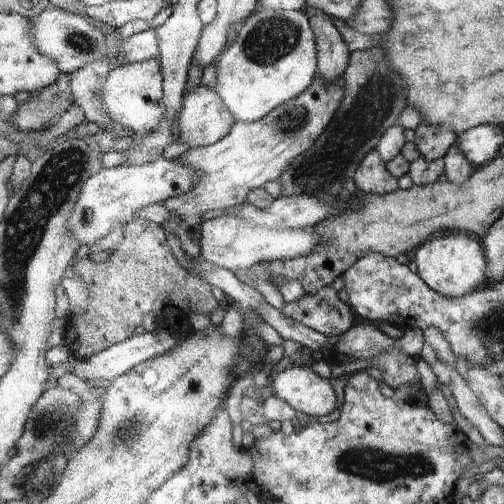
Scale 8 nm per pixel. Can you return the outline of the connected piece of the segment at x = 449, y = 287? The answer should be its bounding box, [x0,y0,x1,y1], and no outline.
[411,231,487,297]

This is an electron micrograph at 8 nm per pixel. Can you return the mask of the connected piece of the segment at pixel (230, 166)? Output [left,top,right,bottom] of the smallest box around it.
[162,76,343,261]

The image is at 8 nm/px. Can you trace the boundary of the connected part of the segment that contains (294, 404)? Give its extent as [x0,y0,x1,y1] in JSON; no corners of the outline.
[268,364,337,418]

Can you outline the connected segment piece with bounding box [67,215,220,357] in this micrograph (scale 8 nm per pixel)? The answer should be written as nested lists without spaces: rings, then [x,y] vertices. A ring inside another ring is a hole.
[[[141,215],[136,216],[123,226],[123,242],[118,249],[106,260],[100,263],[91,261],[90,259],[77,260],[76,265],[72,266],[70,275],[73,280],[83,282],[89,292],[89,301],[83,313],[72,314],[70,322],[67,326],[68,350],[71,356],[92,356],[100,353],[102,350],[108,349],[117,343],[127,341],[128,336],[142,324],[144,316],[148,312],[159,316],[164,310],[164,302],[162,298],[166,298],[168,302],[172,300],[180,300],[184,304],[186,298],[186,306],[190,308],[190,312],[204,313],[211,316],[217,309],[219,304],[211,293],[211,286],[202,278],[194,278],[189,272],[182,268],[176,259],[166,240],[165,229],[157,226],[152,219],[143,218]]]

